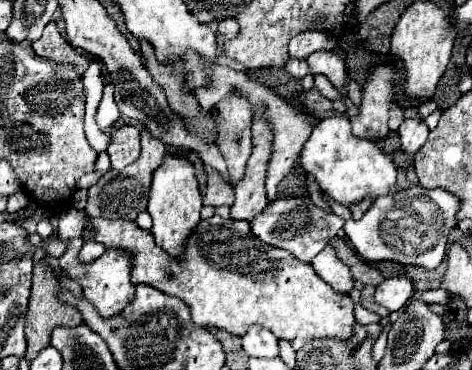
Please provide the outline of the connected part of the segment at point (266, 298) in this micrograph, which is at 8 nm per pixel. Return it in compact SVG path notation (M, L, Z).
M219 215L211 219L203 219L199 227L193 231L185 247L185 259L173 259L161 247L155 245L153 235L145 229L139 229L133 221L95 221L89 219L89 229L95 231L95 241L103 243L107 249L123 247L133 251L133 271L131 281L135 285L147 283L171 297L181 299L189 309L195 325L225 329L237 337L243 337L249 327L259 325L275 333L279 339L291 341L291 345L299 351L305 343L317 337L333 337L339 341L349 341L355 325L355 303L349 293L339 293L331 285L327 285L311 267L311 263L299 261L293 253L263 245L251 231L247 221L221 219Z

